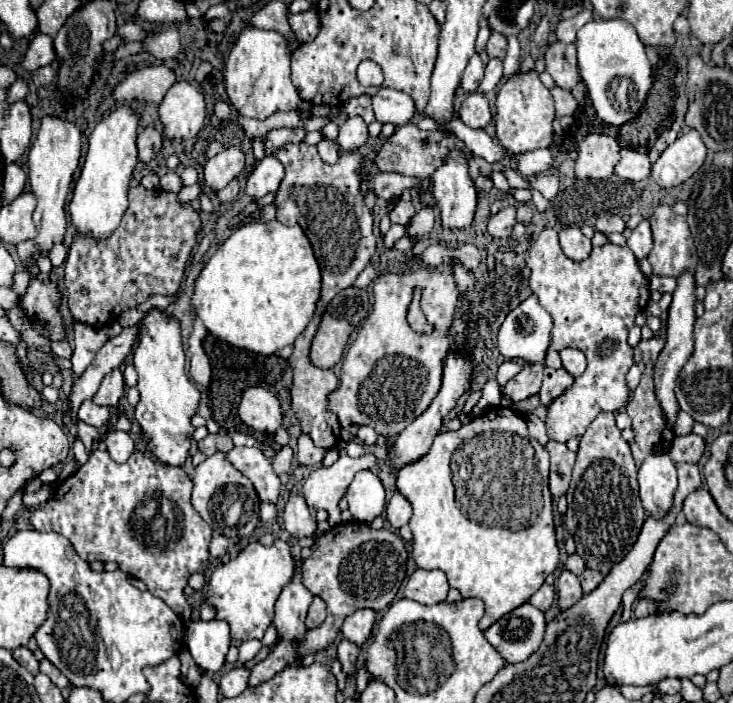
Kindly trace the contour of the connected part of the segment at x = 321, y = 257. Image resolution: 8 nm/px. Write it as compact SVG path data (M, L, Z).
M306 142L298 144L288 144L286 148L278 150L274 154L286 168L286 176L278 188L276 196L276 208L278 214L276 218L282 224L300 224L310 238L310 244L314 248L314 254L318 258L318 264L322 268L322 296L318 302L318 312L322 314L328 302L336 296L336 292L348 288L354 284L356 276L362 272L362 268L370 262L376 242L374 242L374 232L372 232L372 210L366 208L364 198L360 196L360 164L362 156L356 152L342 152L340 160L336 164L326 164L320 160L316 146L308 146Z

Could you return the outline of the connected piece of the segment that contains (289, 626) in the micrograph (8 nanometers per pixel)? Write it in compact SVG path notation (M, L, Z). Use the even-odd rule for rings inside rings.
M294 568L294 576L284 586L282 594L276 600L276 616L274 616L274 626L278 628L278 636L284 640L296 640L304 638L306 626L306 612L312 602L314 594L302 584L302 568Z

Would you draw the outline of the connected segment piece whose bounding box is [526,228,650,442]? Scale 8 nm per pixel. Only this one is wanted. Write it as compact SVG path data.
M554 228L538 234L526 264L530 268L532 292L554 318L550 348L578 348L588 358L584 374L580 374L560 398L554 398L546 406L546 430L550 440L568 442L570 438L580 438L600 412L618 412L626 406L630 398L626 372L634 364L632 348L626 338L628 330L634 326L636 314L648 304L650 288L628 246L596 246L590 258L574 262L564 256Z

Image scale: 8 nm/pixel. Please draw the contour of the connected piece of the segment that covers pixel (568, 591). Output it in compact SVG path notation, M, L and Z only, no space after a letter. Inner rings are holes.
M562 570L560 578L556 580L556 588L558 588L558 602L556 604L560 606L560 610L568 610L584 596L578 576L568 570Z

